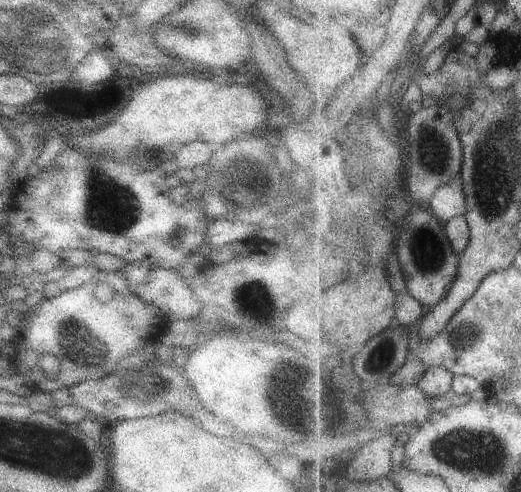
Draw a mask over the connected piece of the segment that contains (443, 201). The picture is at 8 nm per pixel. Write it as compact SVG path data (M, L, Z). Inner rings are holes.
M461 177L442 186L431 199L429 207L444 223L459 215L466 215L467 192Z

